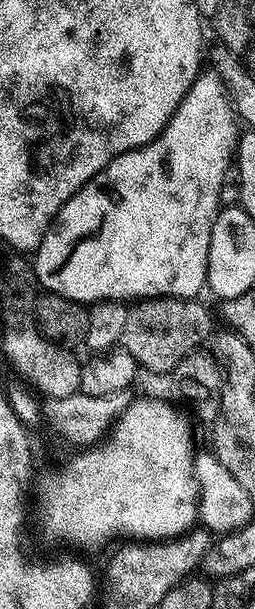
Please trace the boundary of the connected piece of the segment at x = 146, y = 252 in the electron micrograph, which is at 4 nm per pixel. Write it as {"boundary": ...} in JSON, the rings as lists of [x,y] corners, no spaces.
{"boundary":[[[202,71],[197,74],[193,85],[187,91],[187,95],[179,103],[175,115],[167,123],[167,127],[151,143],[141,145],[126,153],[121,153],[103,171],[95,174],[57,213],[52,226],[43,235],[39,247],[35,250],[35,256],[31,264],[33,274],[37,276],[38,286],[50,293],[58,293],[72,301],[92,303],[95,301],[106,301],[108,299],[144,299],[147,297],[187,297],[190,299],[198,296],[200,289],[206,288],[206,277],[208,275],[208,245],[211,243],[212,225],[216,221],[221,201],[221,188],[225,185],[225,176],[230,176],[231,166],[235,161],[235,150],[239,136],[239,118],[235,112],[235,106],[231,100],[231,94],[216,71]]]}

